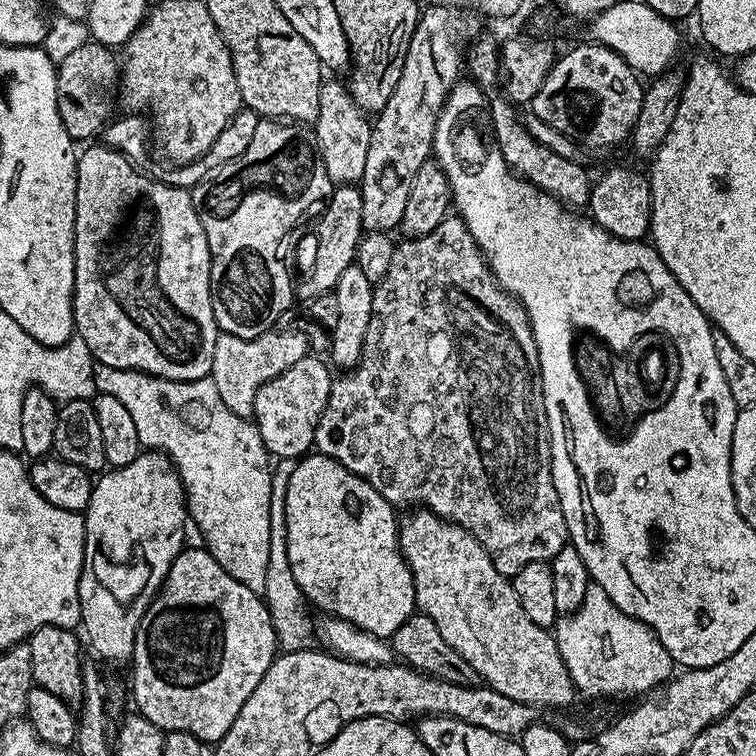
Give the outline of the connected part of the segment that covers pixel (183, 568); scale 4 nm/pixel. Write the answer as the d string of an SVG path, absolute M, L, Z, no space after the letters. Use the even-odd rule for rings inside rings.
M188 546L176 555L174 562L168 568L168 577L164 579L164 584L156 593L156 597L150 602L142 622L136 625L134 650L130 661L130 667L132 667L132 696L136 699L137 706L140 707L137 708L139 715L145 716L150 722L154 722L154 726L163 728L165 733L185 732L186 734L194 734L202 741L215 742L223 738L226 730L230 730L230 726L234 726L234 718L238 718L238 710L242 710L246 698L250 698L250 694L254 694L254 686L258 686L258 682L262 682L262 674L266 674L266 670L270 670L273 660L276 659L278 645L274 632L274 622L268 613L268 605L264 603L258 593L242 586L242 582L234 579L218 563L211 552L203 547L200 548Z

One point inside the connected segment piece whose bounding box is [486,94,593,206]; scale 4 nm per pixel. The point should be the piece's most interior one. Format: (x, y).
(568, 182)

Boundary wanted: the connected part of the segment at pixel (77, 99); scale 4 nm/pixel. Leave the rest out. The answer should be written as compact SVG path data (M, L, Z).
M89 42L56 64L58 114L66 134L73 142L99 137L100 131L113 119L112 107L118 104L118 85L122 80L122 64L117 53L105 44Z

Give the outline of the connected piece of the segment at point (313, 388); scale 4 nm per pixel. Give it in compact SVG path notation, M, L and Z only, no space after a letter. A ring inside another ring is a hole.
M315 355L302 357L294 362L294 366L282 370L278 378L270 378L270 382L258 390L252 416L258 434L262 434L269 457L296 460L313 451L316 427L322 418L322 410L326 410L334 379L333 373L328 373L329 365L324 365Z

